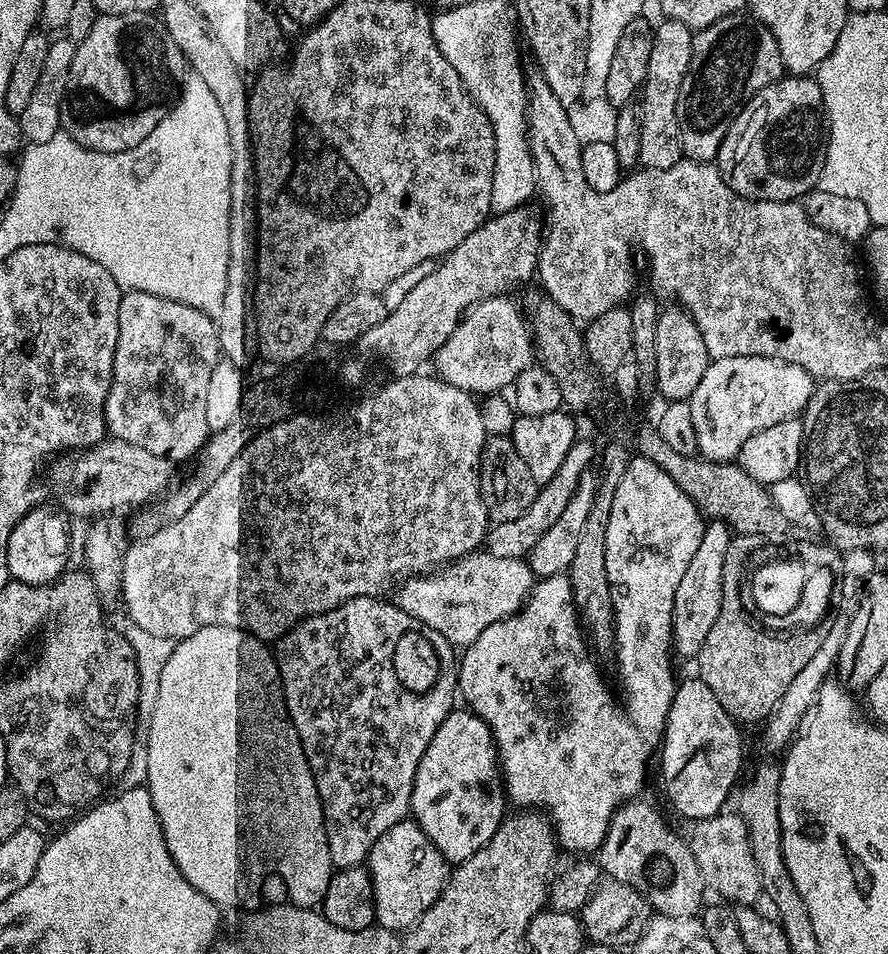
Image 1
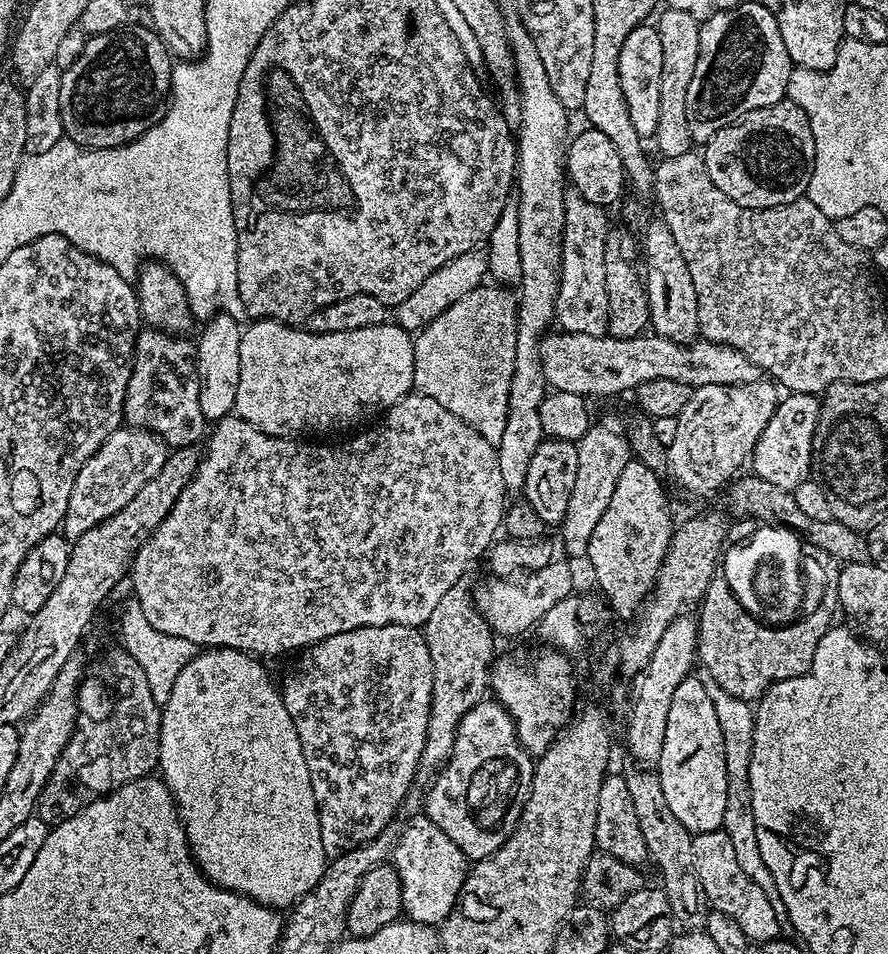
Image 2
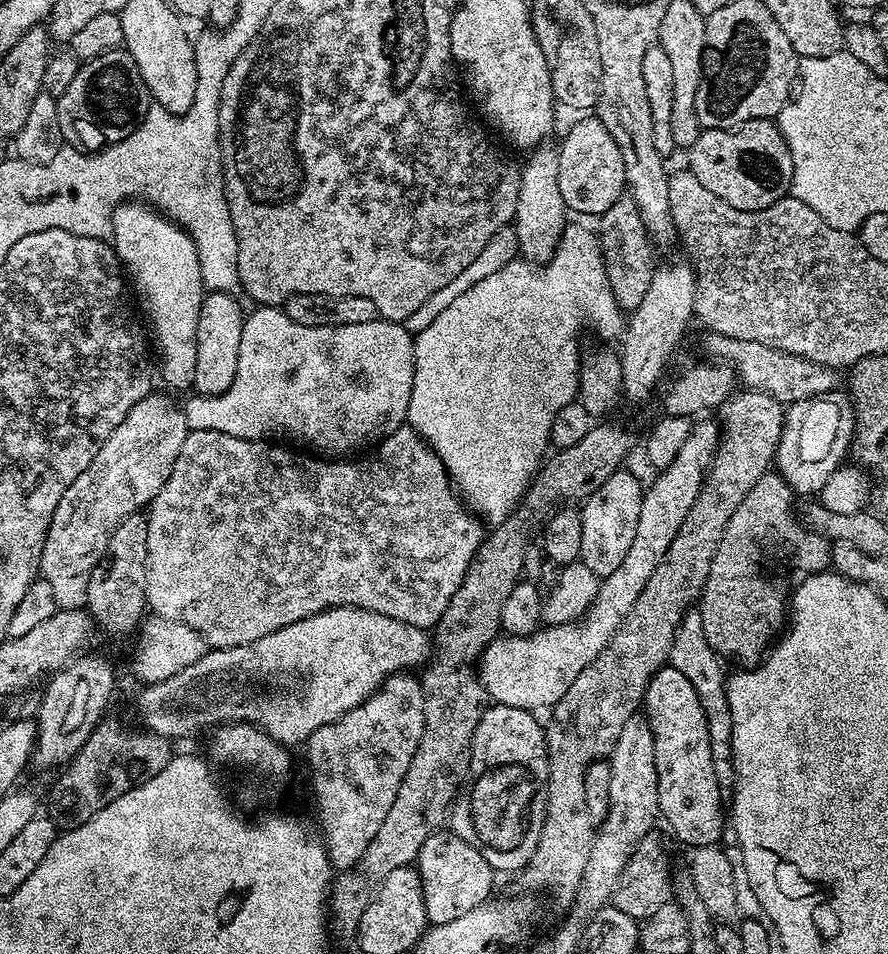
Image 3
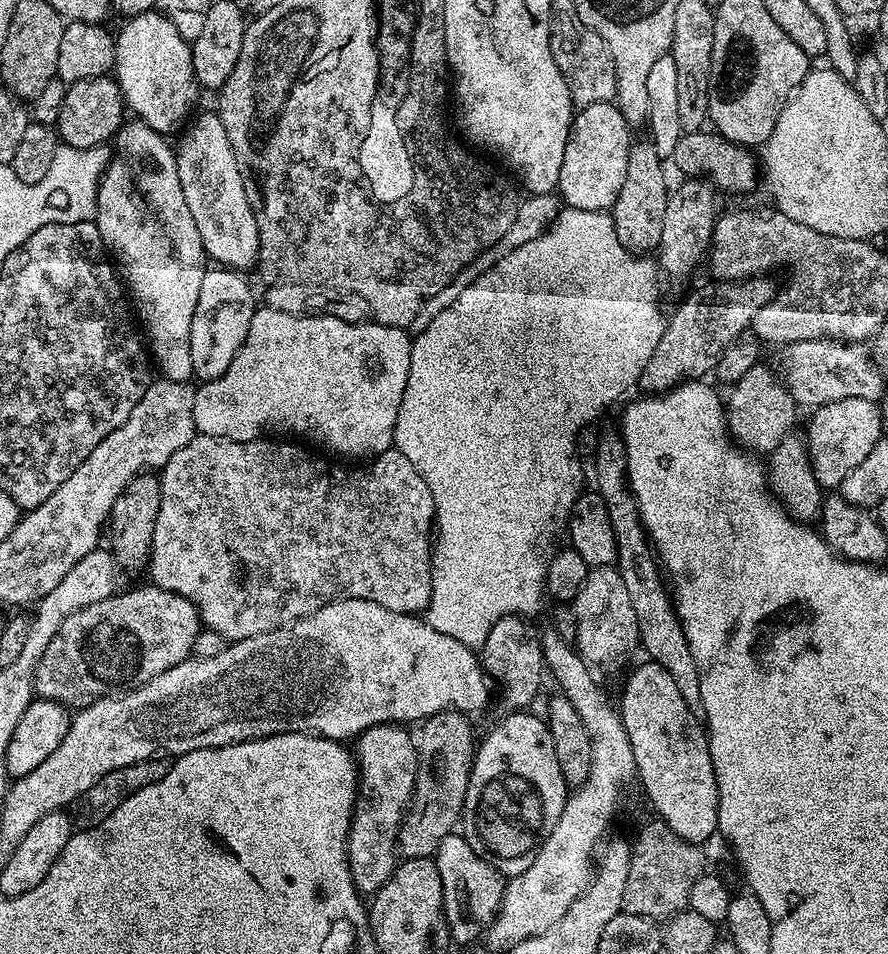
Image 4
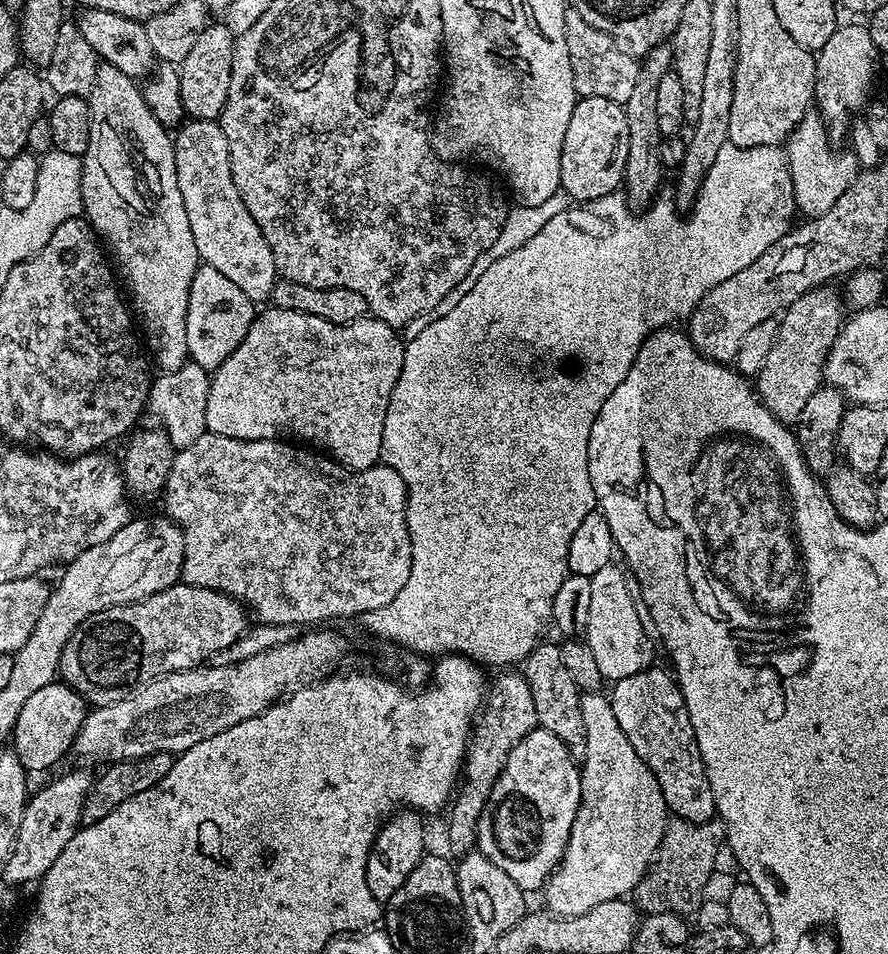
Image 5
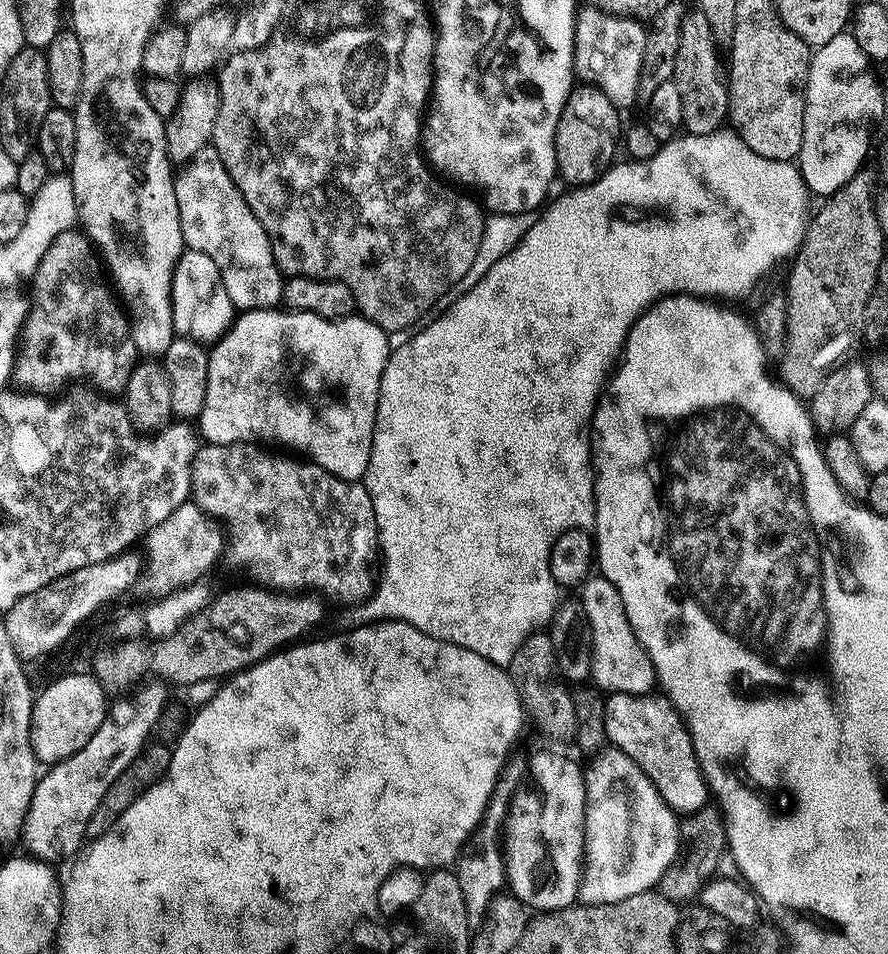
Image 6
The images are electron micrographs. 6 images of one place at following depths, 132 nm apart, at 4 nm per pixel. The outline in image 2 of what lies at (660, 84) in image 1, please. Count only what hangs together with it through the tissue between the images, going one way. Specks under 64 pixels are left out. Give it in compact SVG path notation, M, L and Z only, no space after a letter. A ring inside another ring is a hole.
M665 7L663 11L656 24L658 34L662 38L662 95L654 143L662 155L668 156L664 158L674 162L678 154L686 154L694 148L690 134L690 118L686 118L686 93L690 90L690 82L694 78L694 66L698 66L701 21L694 19L690 14L685 14L683 10Z

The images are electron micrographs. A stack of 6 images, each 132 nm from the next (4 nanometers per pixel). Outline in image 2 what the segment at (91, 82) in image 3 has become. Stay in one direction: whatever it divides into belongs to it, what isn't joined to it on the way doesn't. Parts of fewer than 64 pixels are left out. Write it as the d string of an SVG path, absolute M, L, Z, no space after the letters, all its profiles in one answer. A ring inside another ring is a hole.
M137 22L128 25L126 28L118 30L110 30L106 34L98 34L97 36L87 37L85 42L85 50L81 56L69 68L63 69L61 78L61 114L62 126L64 127L64 135L67 139L73 140L75 144L80 144L83 148L117 148L123 144L128 144L132 140L137 140L142 134L146 134L146 130L150 130L157 124L162 117L168 112L170 97L172 94L172 69L174 67L174 57L169 52L167 45L160 40L160 36L153 31L151 27L145 26L143 23Z

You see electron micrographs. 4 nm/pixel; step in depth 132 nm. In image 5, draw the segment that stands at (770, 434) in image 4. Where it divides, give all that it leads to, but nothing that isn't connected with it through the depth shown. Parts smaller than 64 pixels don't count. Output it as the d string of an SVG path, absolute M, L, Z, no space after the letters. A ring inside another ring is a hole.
M828 286L813 288L802 294L798 302L784 309L778 320L774 346L770 346L770 354L767 355L766 362L762 362L762 370L754 378L754 391L761 404L781 423L789 426L795 425L810 394L821 388L828 348L840 333L842 300L830 289Z

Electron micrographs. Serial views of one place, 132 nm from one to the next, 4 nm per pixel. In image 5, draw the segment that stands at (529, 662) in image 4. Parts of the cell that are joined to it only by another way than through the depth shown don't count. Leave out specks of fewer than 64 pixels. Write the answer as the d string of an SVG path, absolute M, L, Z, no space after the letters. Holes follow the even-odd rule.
M504 670L496 681L489 683L482 707L473 723L468 738L468 749L464 751L462 761L462 779L458 791L451 801L448 812L448 848L449 853L463 854L476 848L476 827L478 818L488 801L490 790L510 754L510 750L527 732L533 732L538 726L534 698L530 698L530 688L523 675L516 670Z

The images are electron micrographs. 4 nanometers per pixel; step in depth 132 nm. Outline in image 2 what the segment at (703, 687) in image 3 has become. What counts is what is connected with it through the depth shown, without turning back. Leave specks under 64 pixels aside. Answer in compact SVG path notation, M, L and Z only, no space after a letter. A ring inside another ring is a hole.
M706 671L699 673L700 680L706 686L706 694L710 694L710 702L714 702L714 711L718 717L718 727L722 729L722 743L726 749L726 814L724 815L723 831L730 834L730 842L734 845L734 851L741 864L742 870L746 870L746 878L755 887L760 888L766 898L770 898L770 903L774 905L774 911L778 914L778 922L781 926L788 924L788 915L786 914L786 906L782 902L782 898L778 894L778 886L774 886L774 878L770 874L770 870L766 870L766 862L762 862L762 853L758 850L758 834L756 833L756 823L754 822L754 810L752 809L752 794L750 792L750 758L752 757L752 747L754 746L754 708L749 701L739 700L730 694L726 694L726 690L722 690L722 686L718 686L718 682L714 682L714 678L710 678L710 674Z

